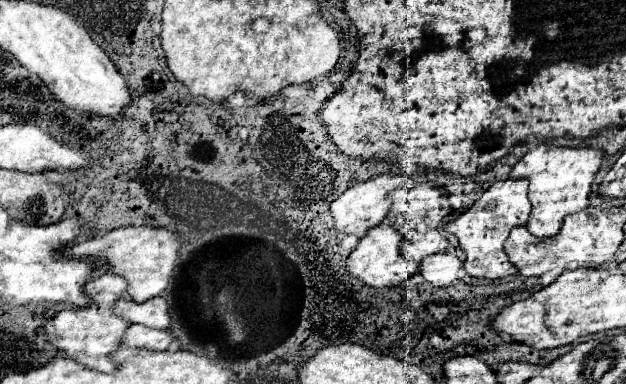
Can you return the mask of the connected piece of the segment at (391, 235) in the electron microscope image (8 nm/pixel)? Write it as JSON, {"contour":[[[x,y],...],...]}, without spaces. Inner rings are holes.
{"contour":[[[382,222],[380,226],[372,228],[372,230],[358,242],[358,246],[352,250],[352,254],[348,256],[348,270],[352,272],[352,276],[360,278],[364,284],[368,284],[368,286],[372,286],[372,288],[400,286],[402,282],[406,282],[408,278],[412,278],[412,276],[418,272],[418,264],[414,264],[414,262],[408,260],[406,256],[402,256],[402,252],[400,252],[400,242],[402,242],[400,232],[396,232],[390,224]]]}

